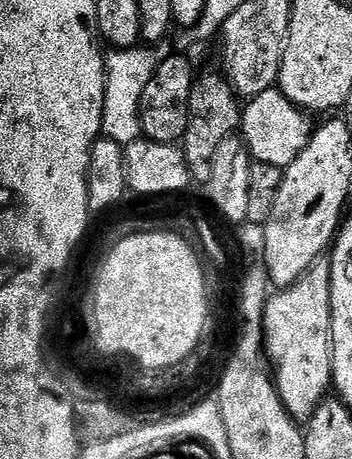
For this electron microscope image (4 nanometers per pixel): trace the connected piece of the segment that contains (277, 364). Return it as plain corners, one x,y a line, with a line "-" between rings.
323,256
293,286
277,289
264,309
264,353
290,417
304,424
332,386
331,257

